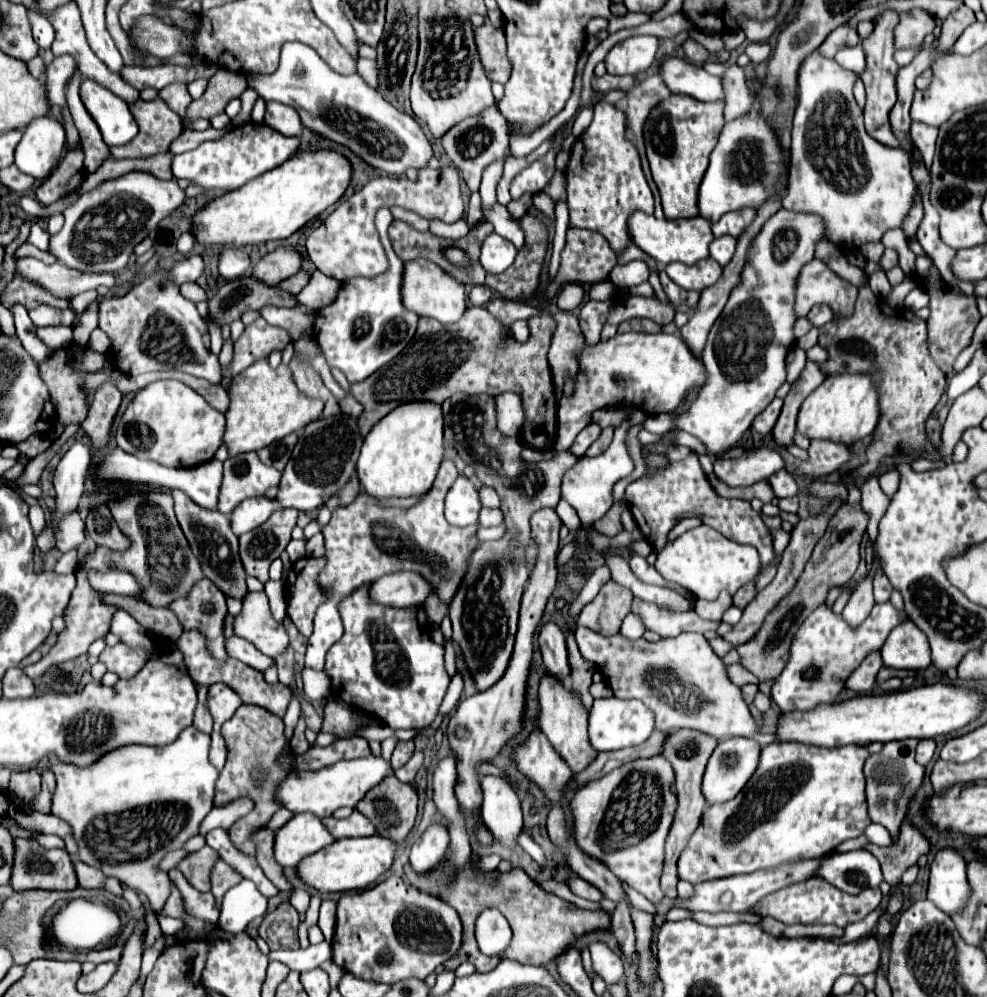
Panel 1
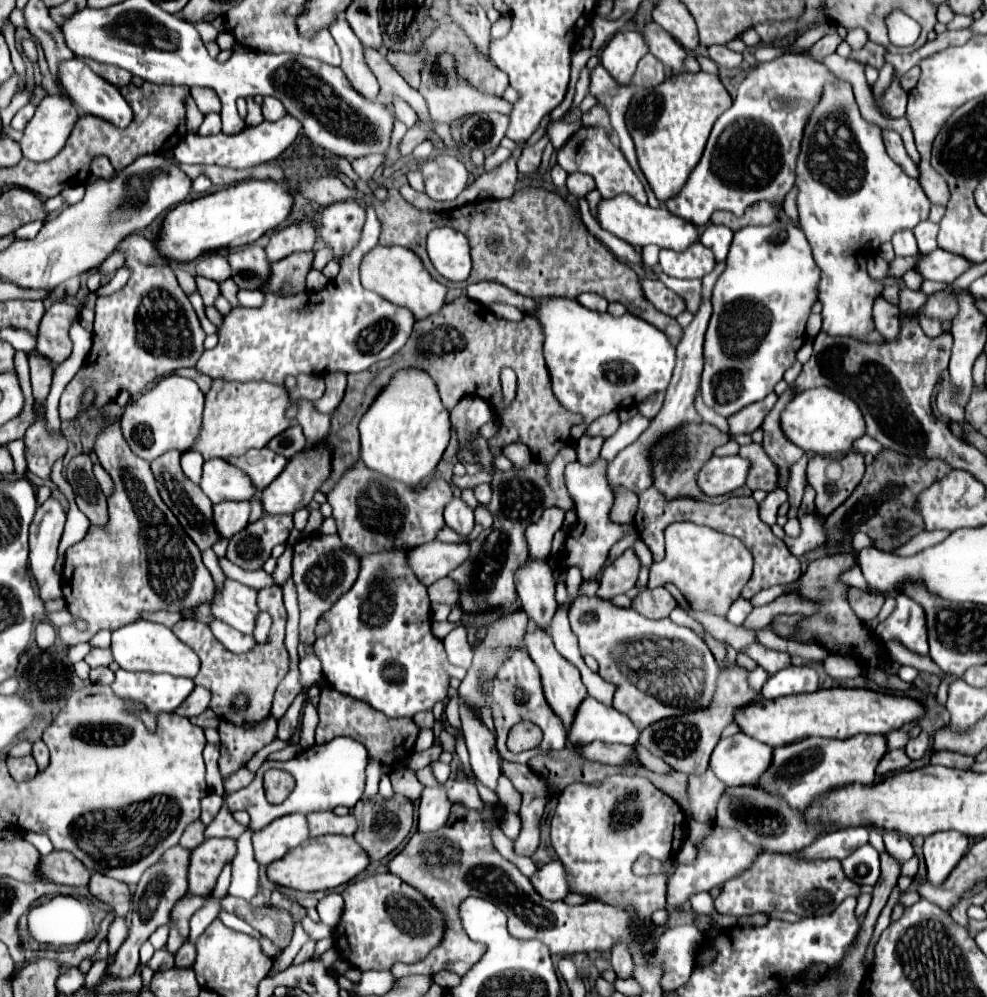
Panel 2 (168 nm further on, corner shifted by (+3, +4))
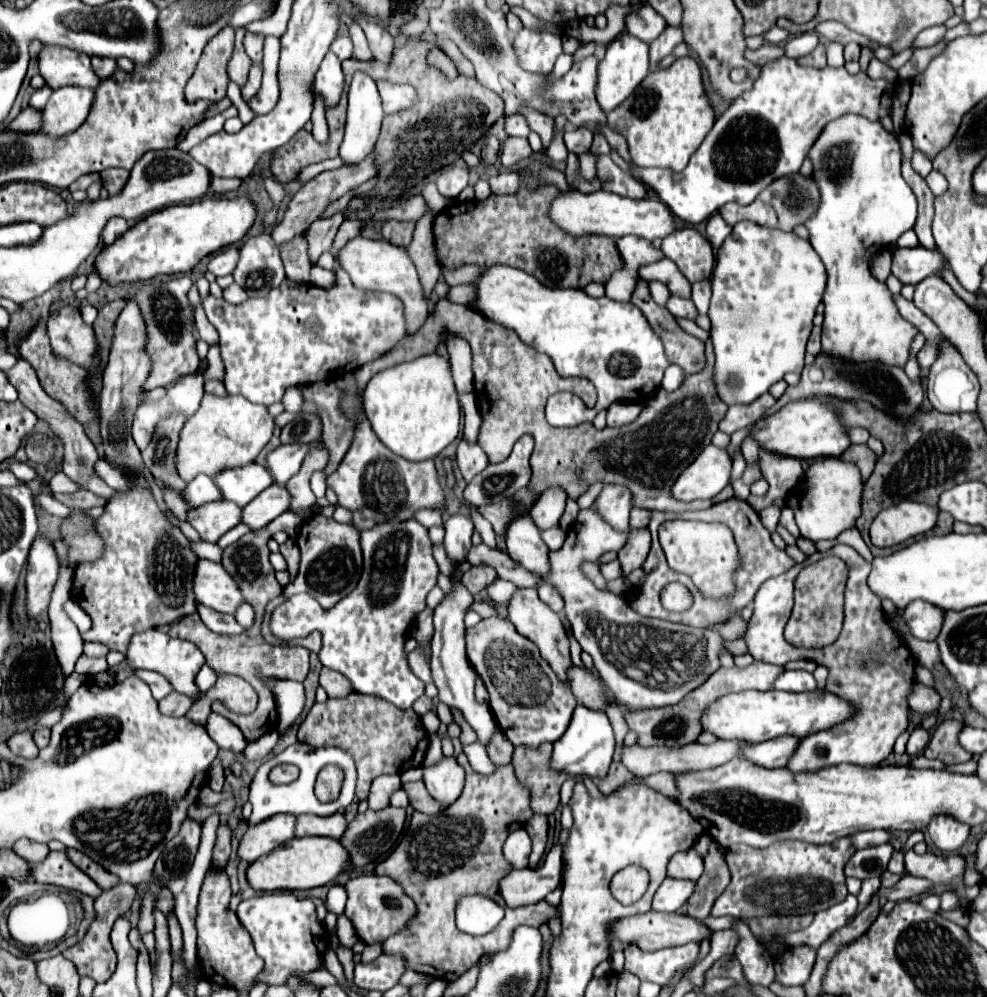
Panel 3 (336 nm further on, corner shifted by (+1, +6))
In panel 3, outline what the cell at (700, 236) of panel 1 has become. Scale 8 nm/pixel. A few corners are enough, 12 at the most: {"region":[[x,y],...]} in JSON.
{"region":[[562,192],[550,218],[574,236],[666,238],[660,200]]}

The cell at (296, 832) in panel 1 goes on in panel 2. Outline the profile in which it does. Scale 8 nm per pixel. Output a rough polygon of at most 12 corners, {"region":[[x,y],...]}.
{"region":[[302,814],[276,818],[252,836],[260,866],[308,840]]}

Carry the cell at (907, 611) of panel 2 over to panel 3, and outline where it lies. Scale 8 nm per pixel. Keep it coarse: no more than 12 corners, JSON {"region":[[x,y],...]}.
{"region":[[914,600],[902,620],[914,638],[934,640],[942,608]]}

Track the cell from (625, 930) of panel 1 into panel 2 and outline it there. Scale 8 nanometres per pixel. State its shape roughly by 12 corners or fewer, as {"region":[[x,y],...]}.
{"region":[[624,944],[612,948],[612,968],[620,980],[632,978],[634,964]]}

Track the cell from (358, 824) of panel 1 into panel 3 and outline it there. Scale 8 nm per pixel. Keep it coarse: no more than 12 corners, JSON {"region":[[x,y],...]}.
{"region":[[302,814],[296,836],[330,836],[340,840],[348,822],[332,816]]}

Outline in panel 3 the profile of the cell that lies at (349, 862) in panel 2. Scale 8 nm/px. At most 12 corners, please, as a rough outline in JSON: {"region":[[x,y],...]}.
{"region":[[292,838],[250,864],[256,890],[310,890],[346,872],[340,840]]}

